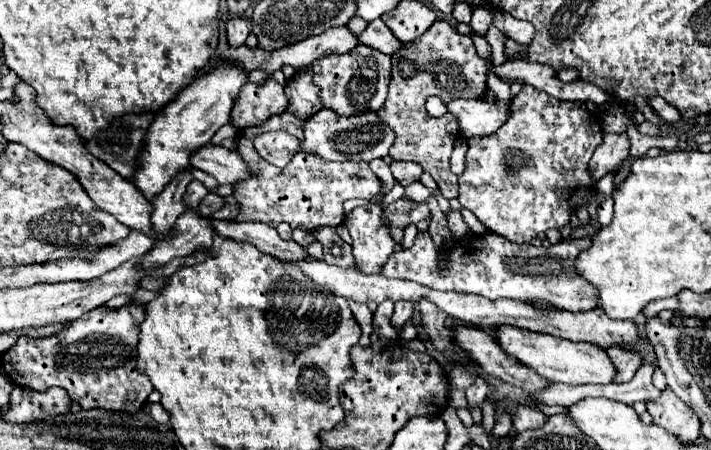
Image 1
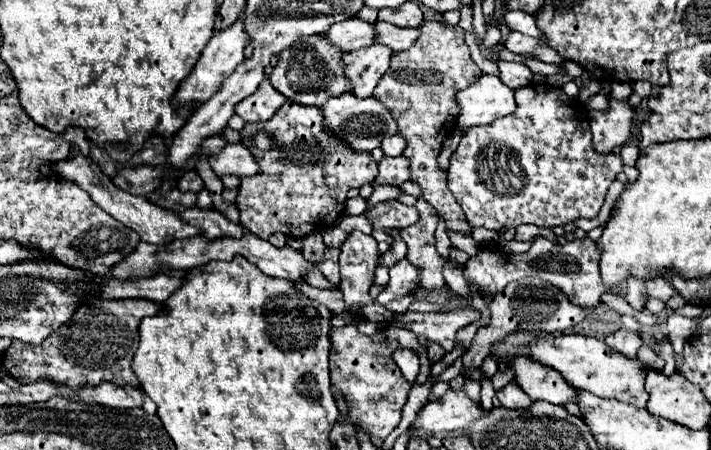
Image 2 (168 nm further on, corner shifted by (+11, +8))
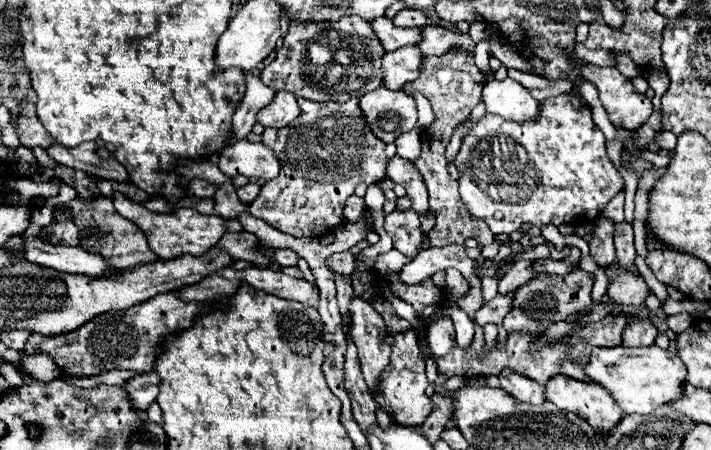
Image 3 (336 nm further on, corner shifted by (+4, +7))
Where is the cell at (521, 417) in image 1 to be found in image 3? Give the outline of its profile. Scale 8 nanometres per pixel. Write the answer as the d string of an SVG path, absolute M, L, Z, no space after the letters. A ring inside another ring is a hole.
M503 368L499 380L501 380L501 388L505 388L505 392L511 392L511 396L515 396L521 402L531 402L531 404L545 402L545 386L537 384L531 378L525 378L509 368Z

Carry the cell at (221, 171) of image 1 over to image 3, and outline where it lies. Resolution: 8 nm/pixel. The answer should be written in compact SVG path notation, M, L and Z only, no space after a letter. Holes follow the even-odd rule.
M237 140L221 150L217 160L219 170L229 176L247 176L247 178L265 178L271 180L279 174L279 160L263 142Z

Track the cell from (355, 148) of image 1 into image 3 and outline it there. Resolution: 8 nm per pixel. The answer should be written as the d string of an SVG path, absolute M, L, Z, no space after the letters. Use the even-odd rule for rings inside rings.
M385 86L359 98L367 124L383 142L395 142L417 124L417 106L407 92L393 92Z

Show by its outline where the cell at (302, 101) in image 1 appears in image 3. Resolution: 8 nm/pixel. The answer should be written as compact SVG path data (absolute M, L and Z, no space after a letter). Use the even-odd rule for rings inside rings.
M343 16L335 22L293 22L281 40L277 58L261 70L261 80L275 92L285 90L297 98L315 102L347 102L351 96L361 98L383 84L383 52L385 50L371 24L359 16ZM325 54L334 54L333 60L339 64L333 60L321 62L321 56L325 58Z

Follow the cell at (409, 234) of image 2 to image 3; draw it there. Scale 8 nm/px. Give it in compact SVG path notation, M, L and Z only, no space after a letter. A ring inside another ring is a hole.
M393 156L387 164L387 178L391 178L393 182L405 186L407 196L411 198L411 204L419 214L429 210L427 186L423 182L423 176L419 174L417 166L411 160L405 160L401 156Z

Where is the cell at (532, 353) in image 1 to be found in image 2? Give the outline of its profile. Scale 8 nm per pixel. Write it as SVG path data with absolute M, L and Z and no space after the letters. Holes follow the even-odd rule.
M542 335L534 343L528 345L530 357L546 367L552 367L560 371L560 375L576 389L590 391L594 395L618 399L622 403L634 405L634 407L646 407L648 393L644 391L644 377L646 369L638 359L628 359L612 349L606 347L604 341L596 337L586 337L586 335Z

